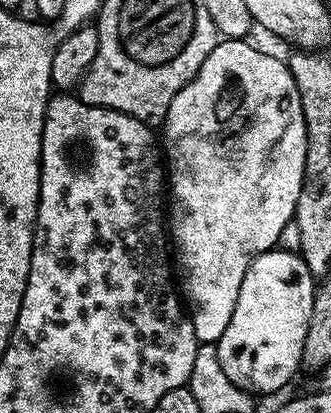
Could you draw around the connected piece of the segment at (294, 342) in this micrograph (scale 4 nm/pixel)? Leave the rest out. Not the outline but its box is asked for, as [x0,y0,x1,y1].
[217,251,315,392]

